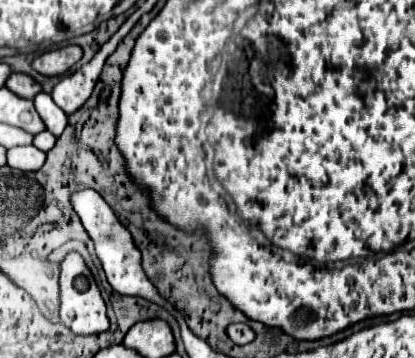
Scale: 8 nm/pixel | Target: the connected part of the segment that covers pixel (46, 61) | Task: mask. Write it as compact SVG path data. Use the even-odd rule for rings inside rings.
M67 45L61 49L53 49L53 51L39 55L33 61L33 69L39 71L41 75L63 75L81 59L81 55L83 51L79 45Z

